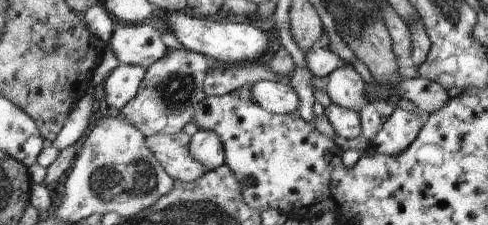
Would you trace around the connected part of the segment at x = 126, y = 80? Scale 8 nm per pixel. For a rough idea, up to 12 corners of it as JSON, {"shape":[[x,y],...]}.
{"shape":[[119,64],[103,84],[104,102],[119,113],[137,95],[146,69]]}

